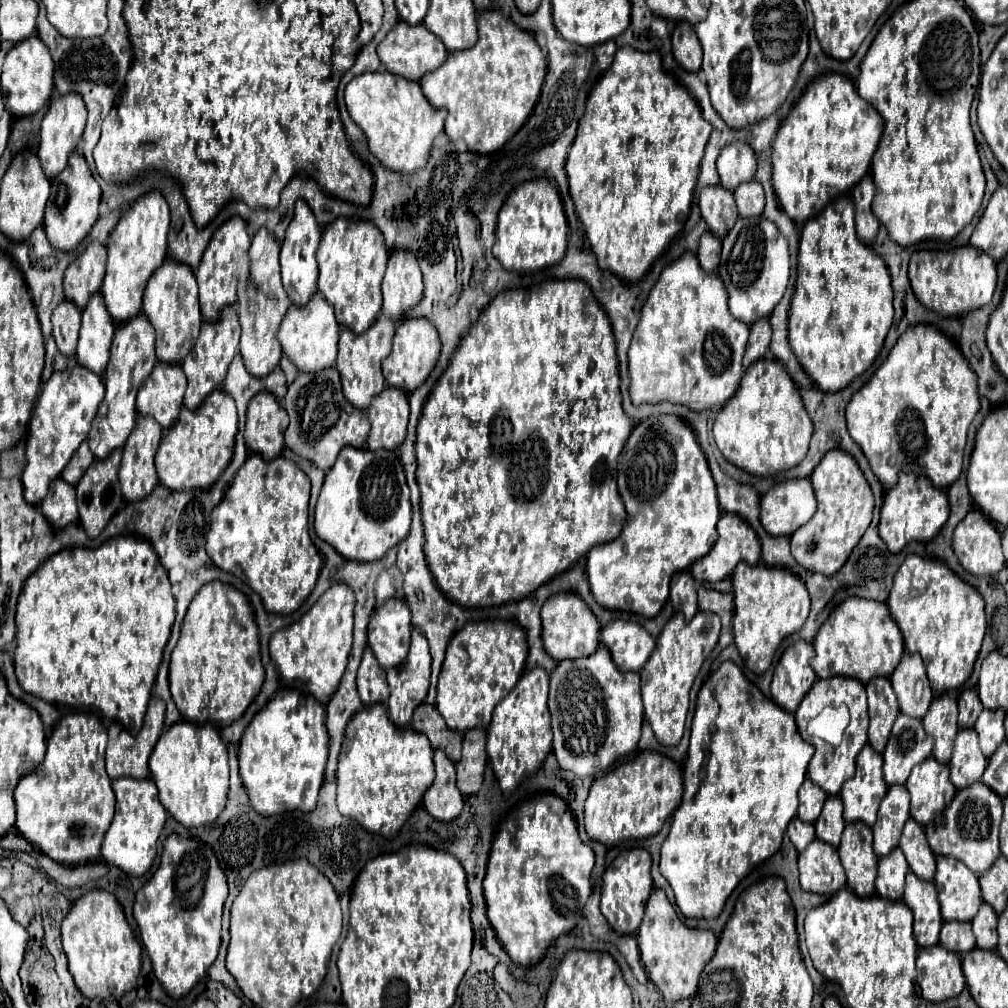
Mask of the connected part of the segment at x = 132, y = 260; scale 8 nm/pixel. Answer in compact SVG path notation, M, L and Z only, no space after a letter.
M151 190L137 198L131 208L119 218L115 230L107 242L107 276L101 286L101 294L107 304L107 312L117 322L129 320L141 312L143 290L153 270L159 268L167 252L169 232L169 206L159 190Z

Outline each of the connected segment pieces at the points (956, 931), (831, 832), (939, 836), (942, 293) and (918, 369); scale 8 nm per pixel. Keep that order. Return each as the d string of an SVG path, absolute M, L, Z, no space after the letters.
M943 922L939 944L951 952L965 954L975 948L975 936L971 932L969 922Z
M829 796L827 802L823 804L819 818L815 820L817 838L831 844L831 846L837 846L839 840L841 840L843 828L845 828L843 802L839 800L839 796Z
M975 782L955 792L955 798L945 808L945 812L935 816L935 820L925 826L925 836L933 854L951 856L955 860L961 860L975 874L983 874L1001 854L999 852L1001 816L1003 816L1001 796L995 796L995 792L991 792L991 788L987 788L983 782Z
M957 246L949 252L941 250L919 250L913 252L909 262L909 280L919 302L941 316L963 316L973 308L981 308L991 302L997 270L995 260L987 256L983 250L975 250L973 246Z
M913 324L899 336L883 366L851 398L845 416L851 438L859 444L859 448L863 448L871 470L887 490L897 484L897 474L901 470L923 472L935 488L949 488L961 474L967 430L979 408L977 376L967 358L947 336L943 336L939 328L931 324Z

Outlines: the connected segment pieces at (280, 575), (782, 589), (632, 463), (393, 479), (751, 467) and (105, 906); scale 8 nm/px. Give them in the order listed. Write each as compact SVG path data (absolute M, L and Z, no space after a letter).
M253 454L211 512L209 558L217 568L245 580L261 596L267 612L291 614L315 588L323 560L309 538L309 490L309 478L293 460L279 456L265 462Z
M739 562L731 574L731 580L735 596L735 644L745 666L755 674L763 674L769 668L781 640L793 632L799 632L805 624L809 614L809 592L801 578L791 570L765 564L749 566L745 562Z
M651 416L633 428L623 446L617 486L627 510L627 522L619 538L591 548L587 556L587 578L595 600L603 604L603 608L627 610L653 618L669 596L669 580L673 572L681 572L695 560L703 558L717 540L715 524L721 516L721 510L717 502L715 480L689 424L679 416Z
M343 448L337 462L325 476L317 506L315 532L327 540L347 560L373 562L385 556L389 548L407 538L411 524L409 486L397 452Z
M773 356L757 360L745 370L739 390L717 412L713 424L713 438L721 454L741 470L757 476L771 476L797 466L807 454L811 434L813 424L799 390L783 364L773 360Z
M107 890L85 892L61 924L63 948L69 958L69 972L87 998L115 1000L129 992L141 970L141 944L125 920L117 898Z

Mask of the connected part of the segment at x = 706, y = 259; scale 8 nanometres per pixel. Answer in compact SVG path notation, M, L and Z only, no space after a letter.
M707 230L699 240L699 252L697 252L697 260L699 260L699 264L705 272L715 272L717 270L719 248L721 248L721 240L713 232Z

